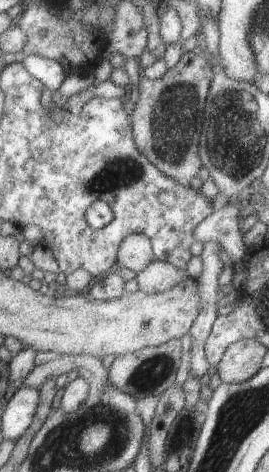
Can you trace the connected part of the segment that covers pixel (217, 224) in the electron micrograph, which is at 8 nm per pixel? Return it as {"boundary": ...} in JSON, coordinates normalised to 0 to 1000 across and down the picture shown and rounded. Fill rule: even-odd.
{"boundary":[[[859,430],[792,447],[717,485],[721,508],[836,517],[851,544],[896,553],[903,538],[922,530],[896,506],[900,494],[885,481],[888,453],[885,436]]]}

